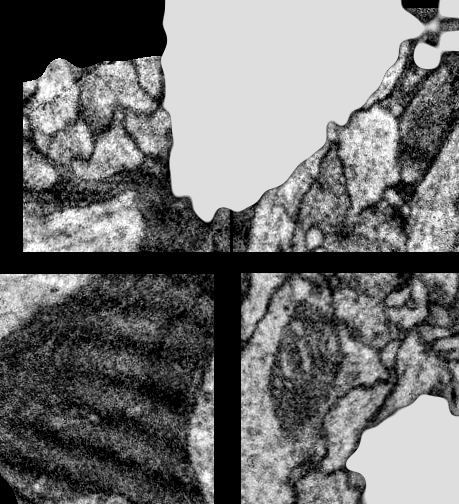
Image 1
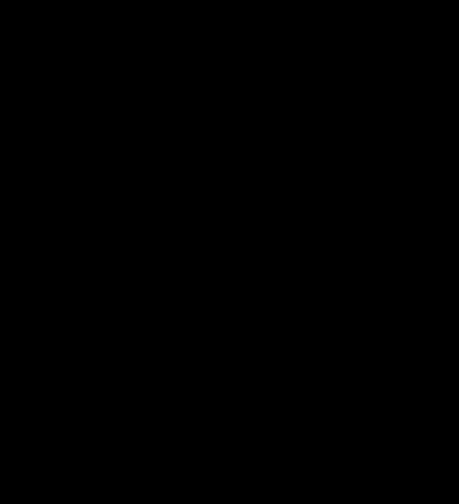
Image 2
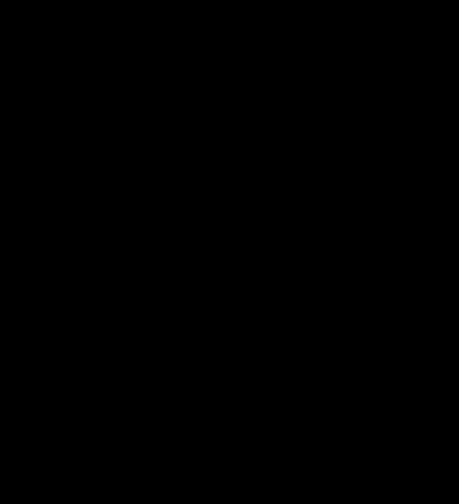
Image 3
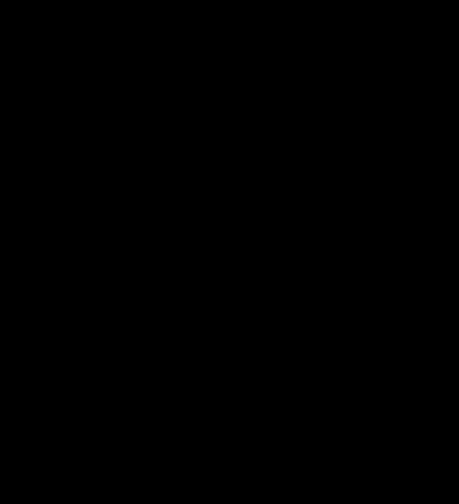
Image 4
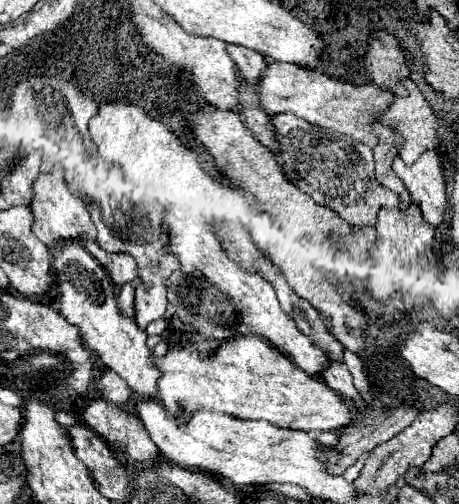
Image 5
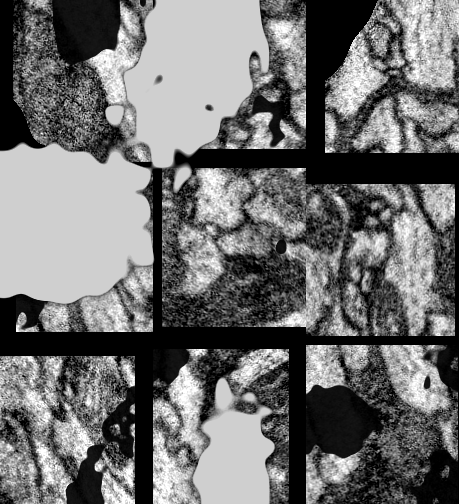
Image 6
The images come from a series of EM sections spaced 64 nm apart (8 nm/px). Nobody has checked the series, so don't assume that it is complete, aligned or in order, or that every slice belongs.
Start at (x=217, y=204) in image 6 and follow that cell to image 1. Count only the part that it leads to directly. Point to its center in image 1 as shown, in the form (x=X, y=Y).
(x=347, y=420)

